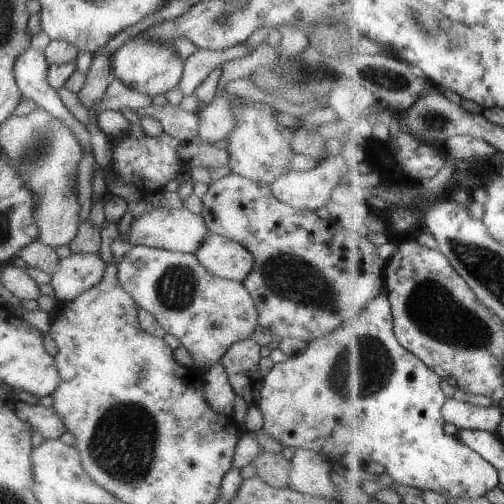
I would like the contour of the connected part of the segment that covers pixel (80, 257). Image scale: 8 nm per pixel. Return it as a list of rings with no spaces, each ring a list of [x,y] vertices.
[[[100,252],[72,253],[60,259],[59,269],[51,276],[58,300],[72,302],[80,294],[98,284],[108,265]]]

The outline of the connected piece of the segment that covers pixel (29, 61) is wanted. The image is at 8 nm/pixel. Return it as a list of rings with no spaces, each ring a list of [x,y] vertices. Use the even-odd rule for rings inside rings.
[[[32,47],[26,49],[15,60],[16,84],[24,98],[34,100],[36,106],[47,110],[68,125],[79,140],[83,152],[90,152],[95,157],[87,126],[74,117],[48,82],[50,65],[44,52]]]

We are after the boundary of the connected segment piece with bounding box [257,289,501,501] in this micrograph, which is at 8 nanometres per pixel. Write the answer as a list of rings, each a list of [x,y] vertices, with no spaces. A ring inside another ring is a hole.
[[[386,289],[378,298],[375,298],[360,318],[346,319],[342,328],[337,328],[331,333],[309,342],[305,352],[291,356],[281,363],[274,363],[272,369],[263,378],[263,387],[257,406],[263,414],[265,431],[278,440],[282,446],[294,446],[296,449],[310,449],[326,456],[331,466],[346,473],[369,474],[374,469],[384,470],[392,475],[399,483],[416,487],[421,491],[433,490],[442,494],[446,499],[465,499],[486,497],[488,492],[500,486],[501,472],[482,453],[473,449],[459,435],[449,435],[447,431],[448,420],[444,416],[443,408],[449,401],[444,388],[442,388],[443,376],[440,376],[426,361],[423,361],[414,352],[407,349],[398,338],[395,331],[395,316],[393,306]]]

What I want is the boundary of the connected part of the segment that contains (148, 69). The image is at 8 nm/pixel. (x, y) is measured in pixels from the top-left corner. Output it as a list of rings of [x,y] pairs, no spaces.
[[[138,36],[123,43],[112,54],[111,71],[114,79],[118,78],[126,86],[154,98],[178,86],[183,75],[183,62],[174,48],[170,49],[168,45],[163,45],[158,41],[148,41]]]

